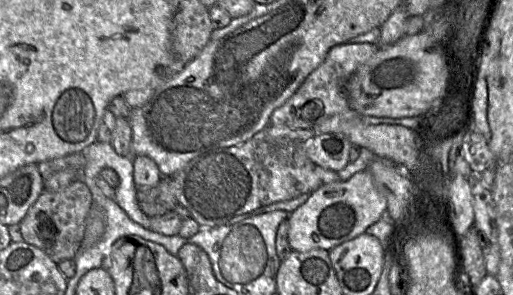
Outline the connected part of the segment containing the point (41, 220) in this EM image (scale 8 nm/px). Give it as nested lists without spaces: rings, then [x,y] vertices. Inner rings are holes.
[[[82,179],[71,182],[60,192],[43,190],[20,222],[23,241],[41,249],[56,264],[74,260],[84,238],[86,221],[92,205],[91,192]]]

